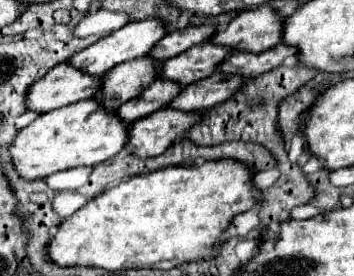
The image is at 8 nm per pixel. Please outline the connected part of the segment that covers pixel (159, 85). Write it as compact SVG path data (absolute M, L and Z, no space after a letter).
M156 79L156 83L146 87L136 99L124 103L116 113L126 123L134 123L136 119L148 117L150 113L164 109L180 91L182 87L176 87L176 83L168 83L168 79Z

